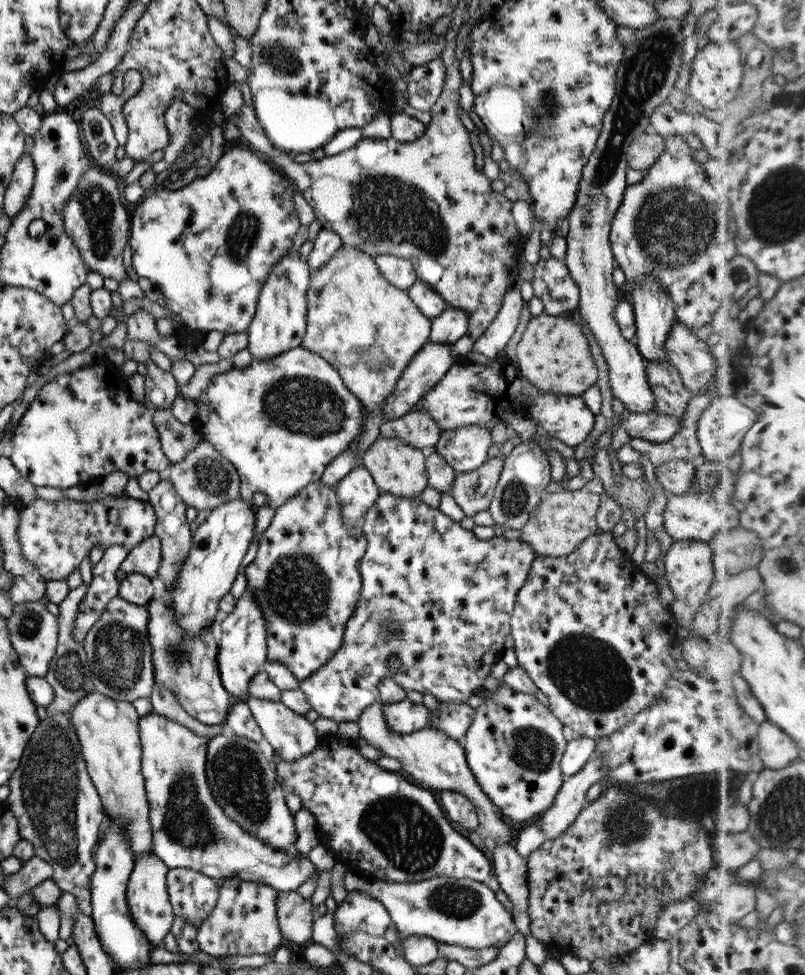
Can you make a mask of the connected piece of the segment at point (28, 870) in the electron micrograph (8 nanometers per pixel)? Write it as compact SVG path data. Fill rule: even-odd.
M34 856L24 861L20 870L8 876L7 880L3 882L2 888L11 896L11 900L14 902L23 894L28 893L33 886L52 879L53 872L52 865L44 862L42 858Z

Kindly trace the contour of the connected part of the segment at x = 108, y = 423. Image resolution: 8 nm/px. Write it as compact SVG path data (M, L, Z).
M99 357L71 374L56 376L23 408L11 441L13 447L9 459L24 478L34 486L67 489L118 470L127 472L129 478L139 477L148 470L165 473L171 462L162 450L159 432L153 423L154 411L129 395L129 385L120 371L110 360Z

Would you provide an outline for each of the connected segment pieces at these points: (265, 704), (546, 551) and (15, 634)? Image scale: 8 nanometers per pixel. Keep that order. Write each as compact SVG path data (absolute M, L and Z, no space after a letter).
M250 696L246 704L260 727L263 738L266 738L268 744L271 744L282 760L286 762L298 760L310 754L317 747L317 730L312 726L312 722L307 720L304 715L292 712L290 708L284 706L282 701L262 700Z
M562 488L556 492L546 492L521 528L520 539L527 542L537 555L554 558L566 556L587 536L600 530L595 517L600 501L601 495L591 493L585 488L578 490Z
M39 601L14 604L14 613L8 617L6 628L8 628L8 638L12 648L18 654L20 664L26 674L42 678L48 672L52 658L57 656L58 626L57 617L51 614L46 606L43 606Z

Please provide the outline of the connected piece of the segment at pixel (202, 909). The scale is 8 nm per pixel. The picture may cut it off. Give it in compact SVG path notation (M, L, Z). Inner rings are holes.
M172 868L167 872L167 887L174 916L186 917L197 927L207 919L210 911L215 909L219 888L214 878L189 868Z

